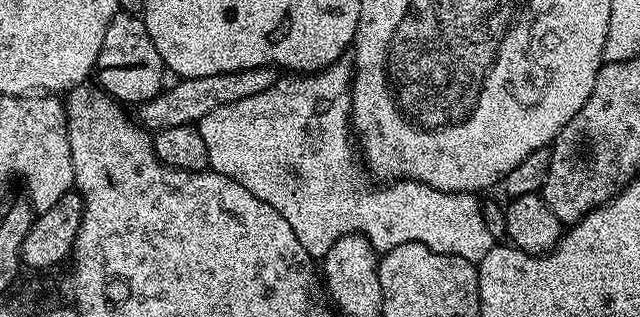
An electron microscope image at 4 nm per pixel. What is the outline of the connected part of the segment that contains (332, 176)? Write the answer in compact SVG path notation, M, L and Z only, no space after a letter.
M347 57L339 58L333 66L326 67L325 70L318 70L315 74L307 76L284 76L281 77L266 92L258 92L258 96L246 96L246 100L234 100L234 104L225 104L222 108L214 108L206 117L198 123L198 129L202 140L206 142L206 152L208 153L208 165L216 173L242 184L246 192L258 196L258 200L266 200L270 208L282 212L286 224L294 228L294 236L298 236L298 244L306 248L306 252L311 254L313 259L323 259L331 245L339 240L340 237L346 237L347 234L362 234L369 244L377 252L387 252L398 248L398 244L410 244L417 242L434 252L443 254L453 254L462 260L473 264L479 264L482 256L490 252L494 240L490 236L490 228L486 228L486 220L482 220L482 202L475 194L455 194L454 192L442 192L438 188L430 188L421 182L405 182L403 180L392 180L381 190L360 190L360 170L362 174L362 162L358 157L357 147L354 145L354 134L350 129L350 119L352 116L352 75L354 66Z

